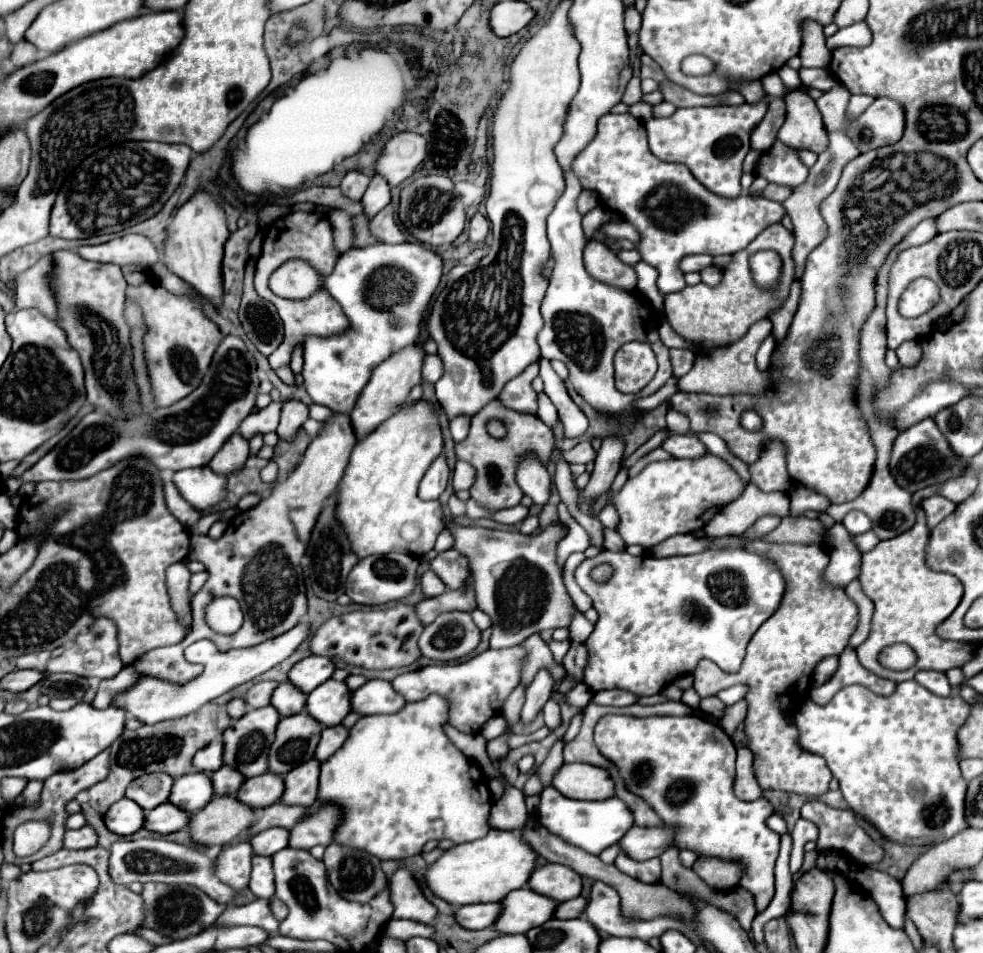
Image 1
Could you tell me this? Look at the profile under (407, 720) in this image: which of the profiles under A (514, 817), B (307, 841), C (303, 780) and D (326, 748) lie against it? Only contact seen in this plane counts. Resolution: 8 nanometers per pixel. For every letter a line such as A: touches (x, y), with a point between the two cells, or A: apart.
A: touches (490, 815)
B: touches (340, 814)
C: touches (317, 784)
D: touches (338, 748)

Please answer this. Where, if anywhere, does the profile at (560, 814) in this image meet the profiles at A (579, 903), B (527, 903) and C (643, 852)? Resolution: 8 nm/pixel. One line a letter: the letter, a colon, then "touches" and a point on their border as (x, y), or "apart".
A: apart
B: apart
C: touches (624, 834)

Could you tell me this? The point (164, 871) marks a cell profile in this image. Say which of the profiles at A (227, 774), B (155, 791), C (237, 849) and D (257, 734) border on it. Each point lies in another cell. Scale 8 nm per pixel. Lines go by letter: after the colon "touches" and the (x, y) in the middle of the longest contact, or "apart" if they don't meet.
A: apart
B: apart
C: touches (225, 883)
D: apart

